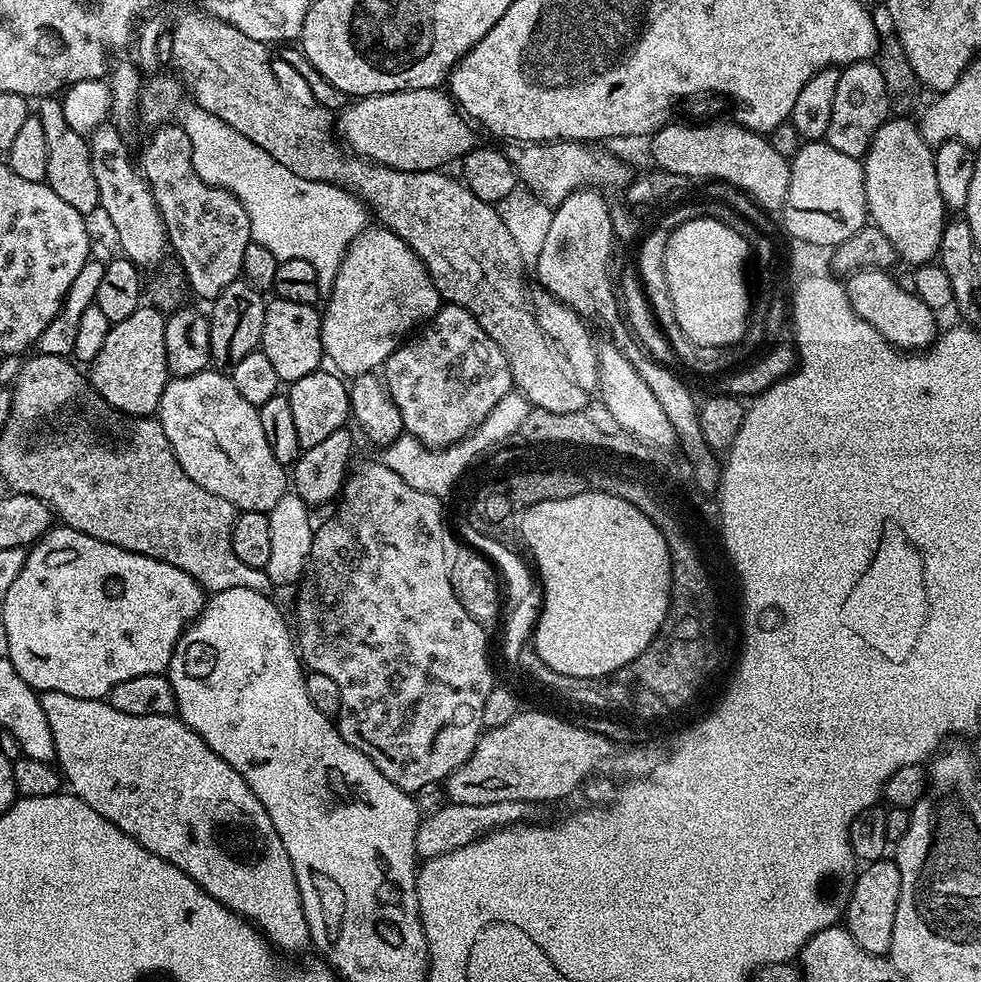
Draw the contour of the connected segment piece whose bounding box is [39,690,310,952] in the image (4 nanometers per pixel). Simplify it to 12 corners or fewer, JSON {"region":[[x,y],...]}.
{"region":[[39,693],[71,795],[269,944],[286,846],[175,715]]}

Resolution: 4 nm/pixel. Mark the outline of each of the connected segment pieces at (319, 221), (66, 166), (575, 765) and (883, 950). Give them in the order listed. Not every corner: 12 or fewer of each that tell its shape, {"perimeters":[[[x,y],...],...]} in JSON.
{"perimeters":[[[204,108],[178,123],[198,178],[236,195],[253,241],[302,258],[327,298],[370,220]],[[55,95],[39,101],[47,185],[74,210],[100,208],[88,140]],[[520,710],[448,776],[454,804],[560,796],[604,740]],[[895,859],[855,873],[842,920],[862,950],[887,957],[902,874]]]}

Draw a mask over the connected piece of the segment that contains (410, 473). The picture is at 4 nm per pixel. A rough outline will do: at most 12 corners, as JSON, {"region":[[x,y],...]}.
{"region":[[513,390],[460,443],[405,434],[382,462],[406,486],[447,497],[476,454],[519,433],[530,405]]}

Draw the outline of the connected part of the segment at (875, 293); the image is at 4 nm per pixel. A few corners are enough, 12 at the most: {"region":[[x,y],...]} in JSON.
{"region":[[863,268],[848,305],[893,348],[919,353],[937,313],[892,274]]}

